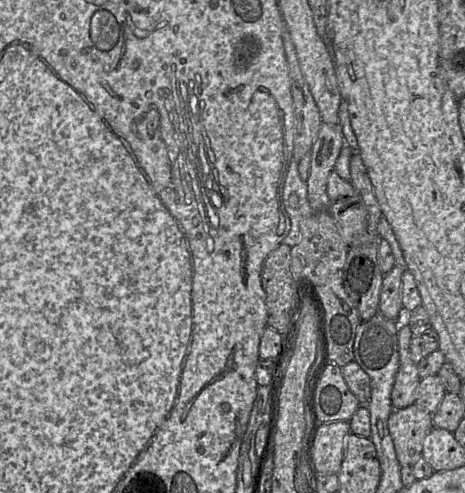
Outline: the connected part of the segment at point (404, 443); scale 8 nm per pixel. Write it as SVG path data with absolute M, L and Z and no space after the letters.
M416 403L390 414L388 427L401 466L413 466L422 457L423 440L434 428L432 416Z

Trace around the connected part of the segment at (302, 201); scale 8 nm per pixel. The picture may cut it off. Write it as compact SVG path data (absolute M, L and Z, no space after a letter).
M292 159L282 192L284 208L291 224L290 231L282 243L291 248L301 242L300 221L315 213L307 199L307 182L299 176L298 163Z

